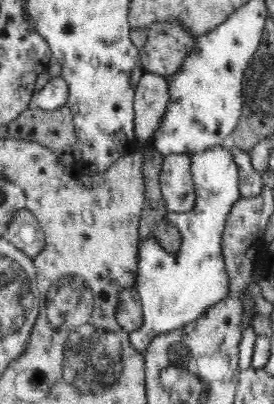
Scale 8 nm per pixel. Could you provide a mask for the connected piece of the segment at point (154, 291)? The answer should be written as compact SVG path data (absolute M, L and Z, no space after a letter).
M221 145L192 153L190 164L196 192L194 206L189 212L167 214L168 223L181 233L179 253L167 252L153 238L138 247L135 287L142 304L142 324L130 332L130 344L140 353L147 351L158 335L182 329L231 296L231 280L222 255L222 232L229 211L241 197L237 163L226 145Z

